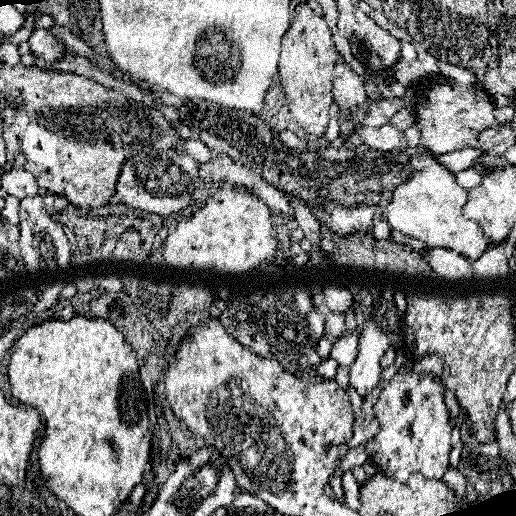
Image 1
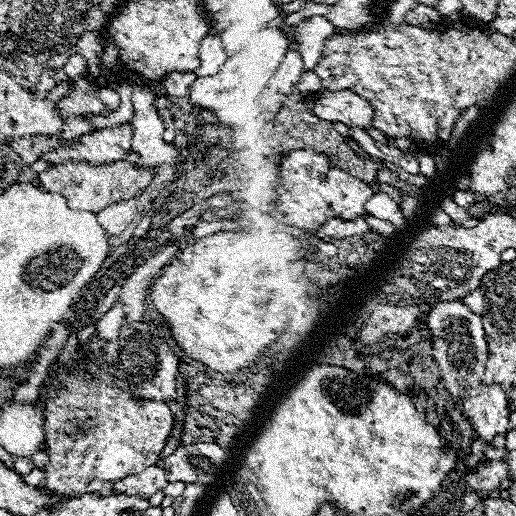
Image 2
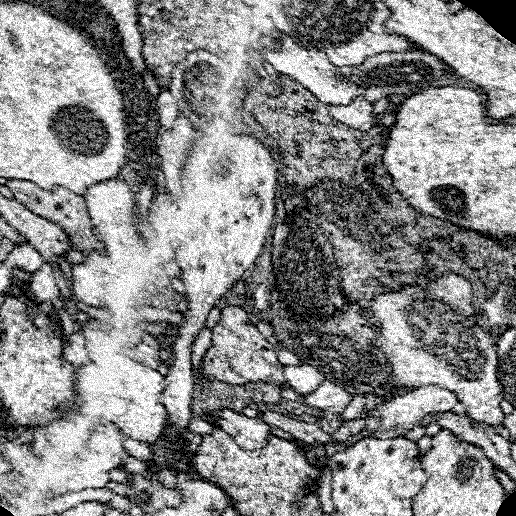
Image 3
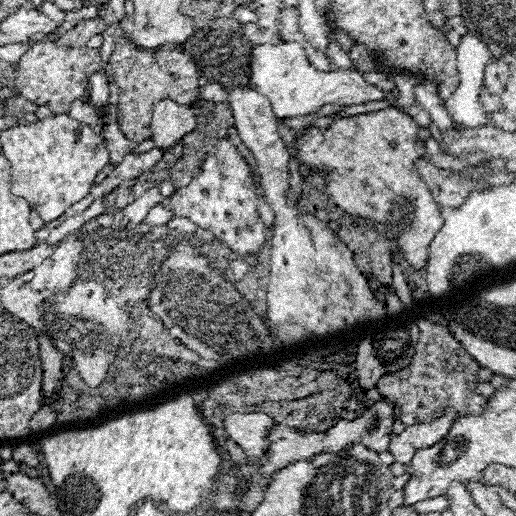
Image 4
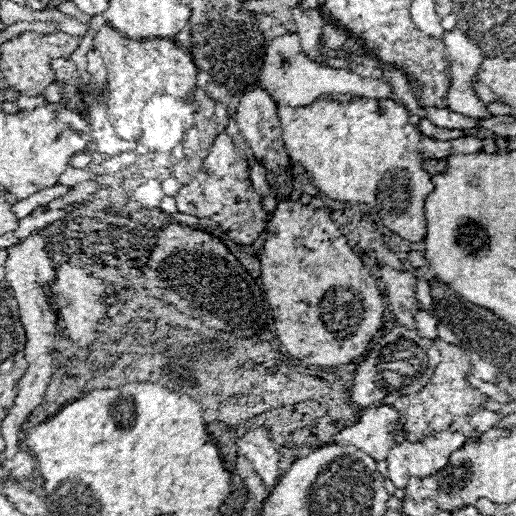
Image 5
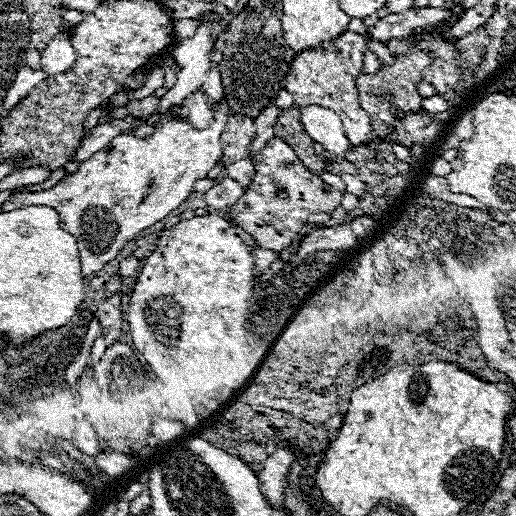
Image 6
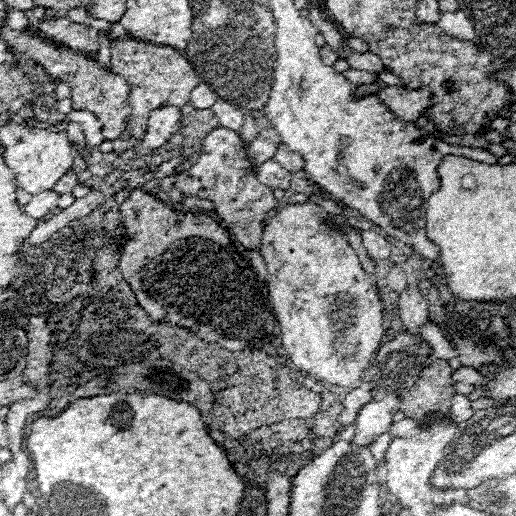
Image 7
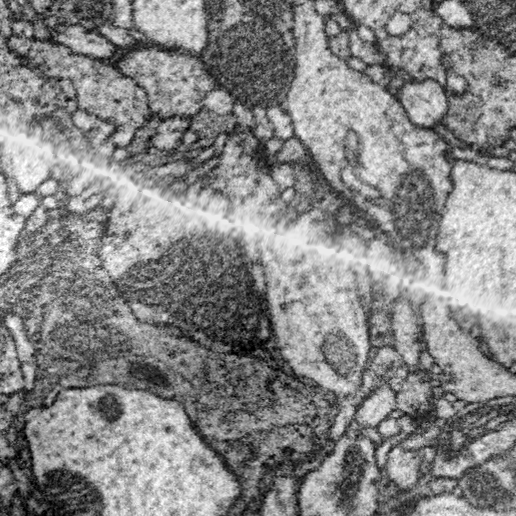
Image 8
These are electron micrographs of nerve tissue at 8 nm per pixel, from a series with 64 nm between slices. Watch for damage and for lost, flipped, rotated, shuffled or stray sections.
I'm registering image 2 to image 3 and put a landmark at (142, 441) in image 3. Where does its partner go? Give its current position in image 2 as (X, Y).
(269, 35)

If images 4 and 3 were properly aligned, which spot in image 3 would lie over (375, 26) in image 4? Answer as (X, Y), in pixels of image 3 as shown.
(43, 370)

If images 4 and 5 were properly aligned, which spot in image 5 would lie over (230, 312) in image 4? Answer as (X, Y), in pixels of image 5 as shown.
(232, 284)

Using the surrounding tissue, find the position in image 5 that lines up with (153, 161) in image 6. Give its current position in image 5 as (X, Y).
(341, 128)

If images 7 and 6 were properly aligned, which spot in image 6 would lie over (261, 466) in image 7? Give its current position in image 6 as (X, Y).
(288, 456)

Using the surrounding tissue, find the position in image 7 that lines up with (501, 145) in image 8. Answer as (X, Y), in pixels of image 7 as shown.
(489, 142)

